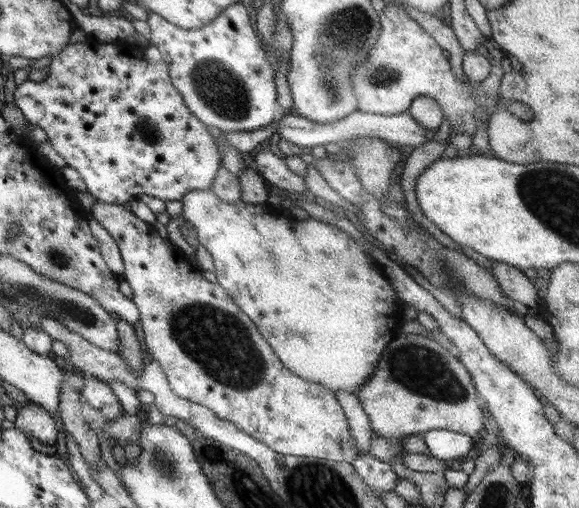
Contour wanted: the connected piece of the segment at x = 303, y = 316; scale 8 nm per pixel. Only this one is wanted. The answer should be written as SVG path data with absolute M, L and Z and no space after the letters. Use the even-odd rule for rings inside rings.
M209 188L207 190L189 190L180 200L183 204L183 213L185 217L195 227L199 243L201 243L211 256L215 266L215 274L217 275L217 283L227 290L229 296L235 304L241 308L247 316L253 321L257 330L265 337L265 341L272 347L274 354L281 359L281 362L289 371L297 374L298 377L304 378L306 381L319 383L337 394L339 390L349 391L351 393L359 393L359 387L369 381L369 377L373 375L377 368L377 363L382 357L382 353L386 347L400 333L405 321L403 312L405 304L397 298L397 294L391 289L389 282L384 275L375 266L375 262L366 254L355 240L351 239L349 234L337 228L334 224L321 224L319 220L313 220L309 224L277 224L277 232L269 232L267 224L261 224L261 205L245 204L241 199L237 202L223 202Z

